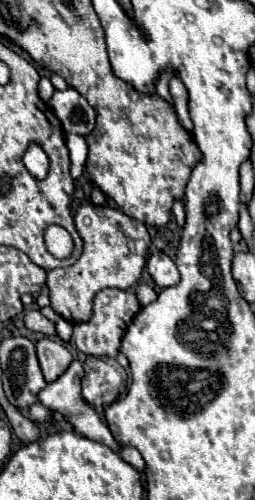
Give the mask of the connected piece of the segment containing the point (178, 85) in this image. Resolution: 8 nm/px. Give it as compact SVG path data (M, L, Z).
M174 76L170 80L170 94L172 94L172 100L174 100L174 108L178 112L180 124L190 132L192 130L192 120L190 120L190 114L188 114L188 92L186 92L184 82L178 76Z

